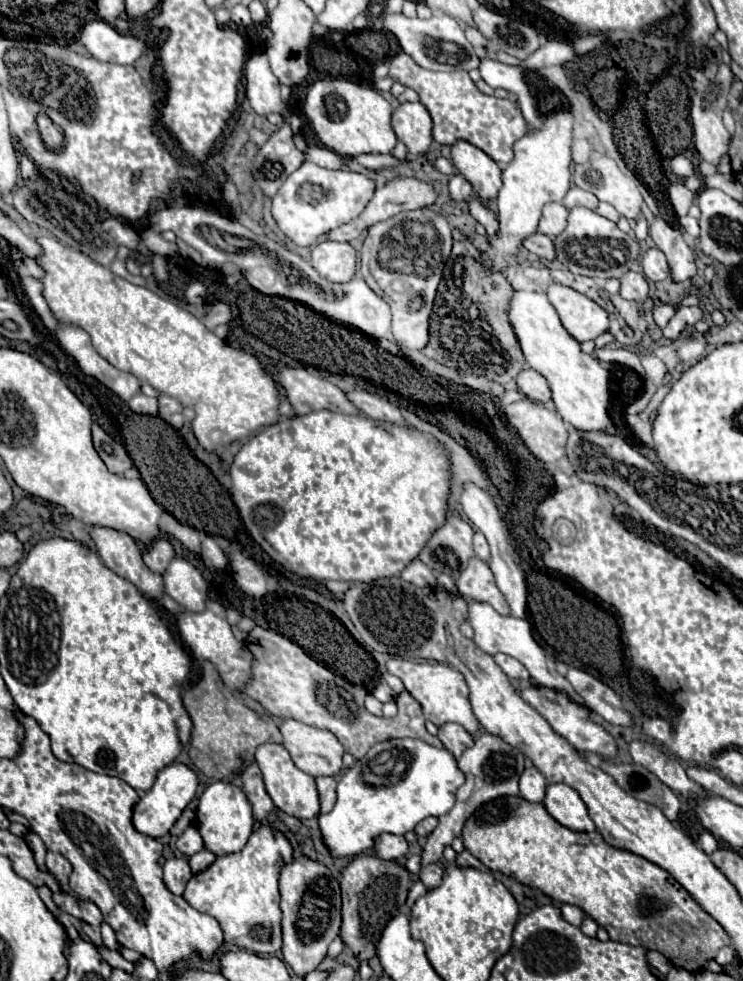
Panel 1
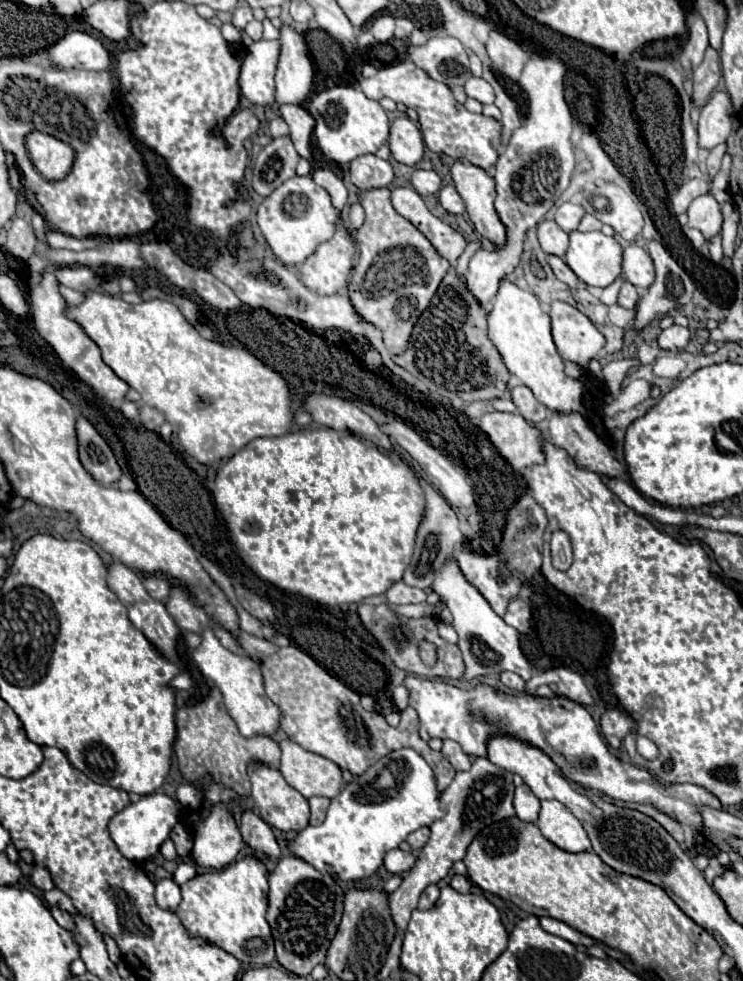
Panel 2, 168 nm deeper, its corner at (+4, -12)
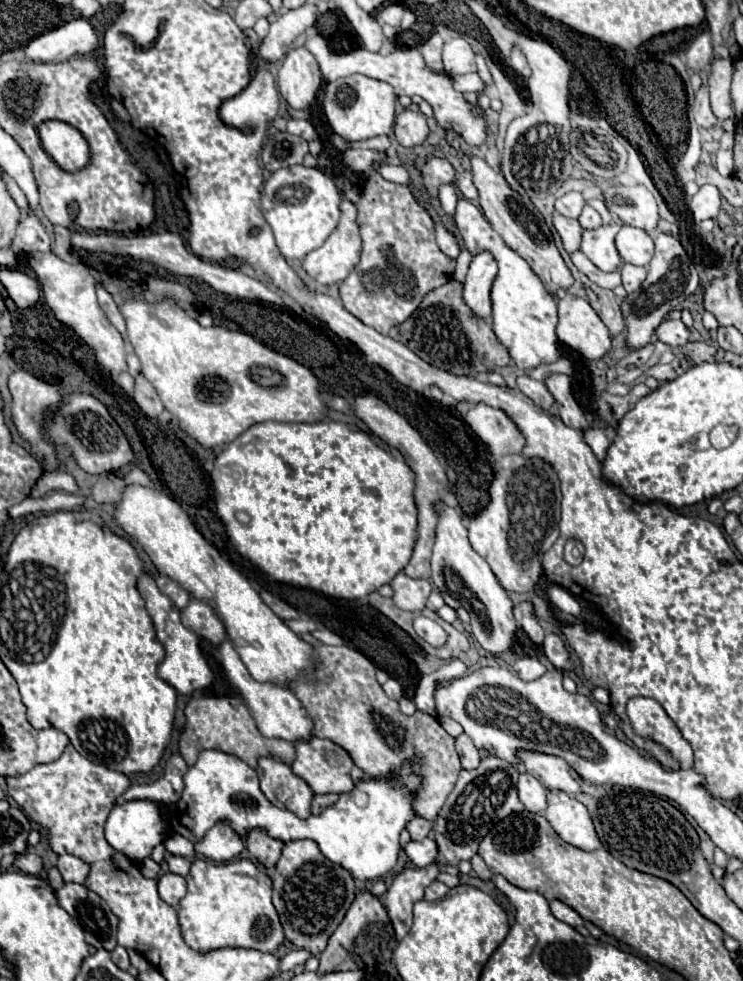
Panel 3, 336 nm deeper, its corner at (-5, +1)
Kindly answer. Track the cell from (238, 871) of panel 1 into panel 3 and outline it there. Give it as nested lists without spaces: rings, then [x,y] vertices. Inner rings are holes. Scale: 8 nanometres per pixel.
[[[196,858],[186,876],[186,884],[188,894],[178,904],[178,918],[190,948],[208,952],[214,948],[236,946],[274,952],[284,942],[284,930],[270,900],[272,880],[260,864],[248,858],[222,864]]]

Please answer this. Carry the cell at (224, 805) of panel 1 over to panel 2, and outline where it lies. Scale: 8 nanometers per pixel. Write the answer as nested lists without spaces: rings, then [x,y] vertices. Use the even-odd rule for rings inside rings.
[[[217,803],[209,817],[197,827],[191,861],[203,869],[223,869],[235,861],[243,849],[237,823],[223,803]]]

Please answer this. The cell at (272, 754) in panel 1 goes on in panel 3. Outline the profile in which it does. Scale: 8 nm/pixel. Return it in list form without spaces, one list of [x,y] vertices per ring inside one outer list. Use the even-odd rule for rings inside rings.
[[[260,758],[256,772],[262,792],[274,806],[286,808],[298,818],[308,818],[312,814],[310,802],[314,798],[314,792],[300,776],[292,772],[288,764],[274,758]]]

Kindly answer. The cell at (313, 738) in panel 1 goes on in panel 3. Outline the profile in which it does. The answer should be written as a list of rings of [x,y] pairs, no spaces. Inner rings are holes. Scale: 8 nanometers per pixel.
[[[308,738],[308,740],[296,742],[296,760],[292,764],[292,772],[296,776],[304,778],[314,794],[330,794],[330,792],[344,794],[344,792],[350,792],[354,788],[354,782],[350,778],[352,766],[354,766],[354,762],[350,758],[350,754],[330,740]]]

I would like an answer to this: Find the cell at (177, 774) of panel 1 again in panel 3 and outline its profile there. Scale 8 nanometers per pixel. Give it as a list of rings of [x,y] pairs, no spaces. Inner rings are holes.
[[[128,800],[124,804],[116,804],[106,820],[106,840],[112,848],[124,852],[130,860],[142,862],[144,858],[150,856],[152,848],[160,842],[164,842],[168,834],[168,818],[166,818],[166,808],[160,802],[152,800]]]

